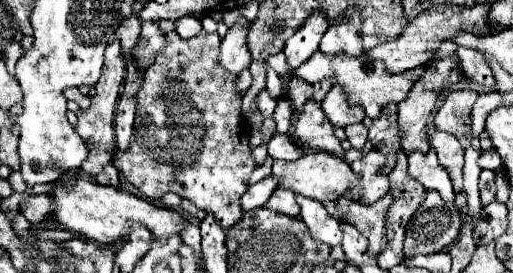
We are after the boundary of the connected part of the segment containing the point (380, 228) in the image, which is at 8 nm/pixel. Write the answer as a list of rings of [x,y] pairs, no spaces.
[[[384,195],[374,203],[374,207],[358,207],[358,203],[346,203],[346,199],[336,201],[336,209],[342,215],[344,223],[354,225],[368,239],[368,255],[374,257],[382,251],[384,241],[384,217],[386,207],[390,205],[390,195]]]

